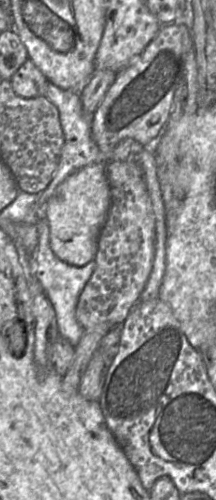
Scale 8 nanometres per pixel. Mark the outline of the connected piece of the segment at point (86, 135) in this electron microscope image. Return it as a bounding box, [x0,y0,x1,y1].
[45,81,111,188]

